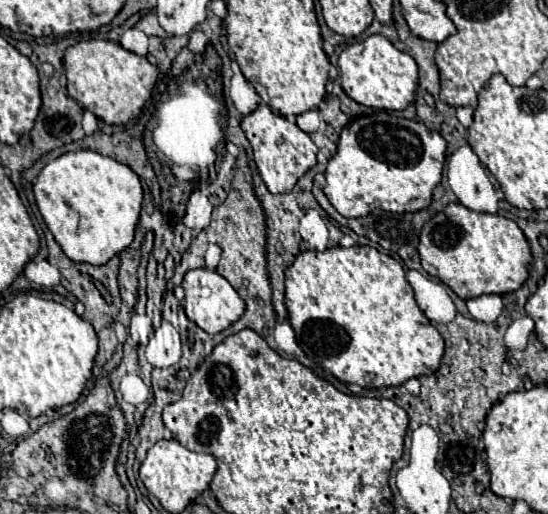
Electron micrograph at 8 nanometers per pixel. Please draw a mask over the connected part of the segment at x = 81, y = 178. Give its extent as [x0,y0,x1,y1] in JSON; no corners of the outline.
[34,149,142,265]

